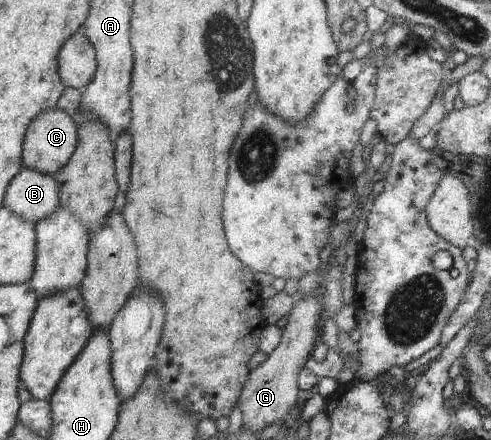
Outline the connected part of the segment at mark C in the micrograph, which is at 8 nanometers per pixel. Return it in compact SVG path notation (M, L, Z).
M58 107L45 110L33 118L29 126L24 144L24 164L31 170L54 175L71 162L77 144L79 144L79 127L73 113L64 112Z

